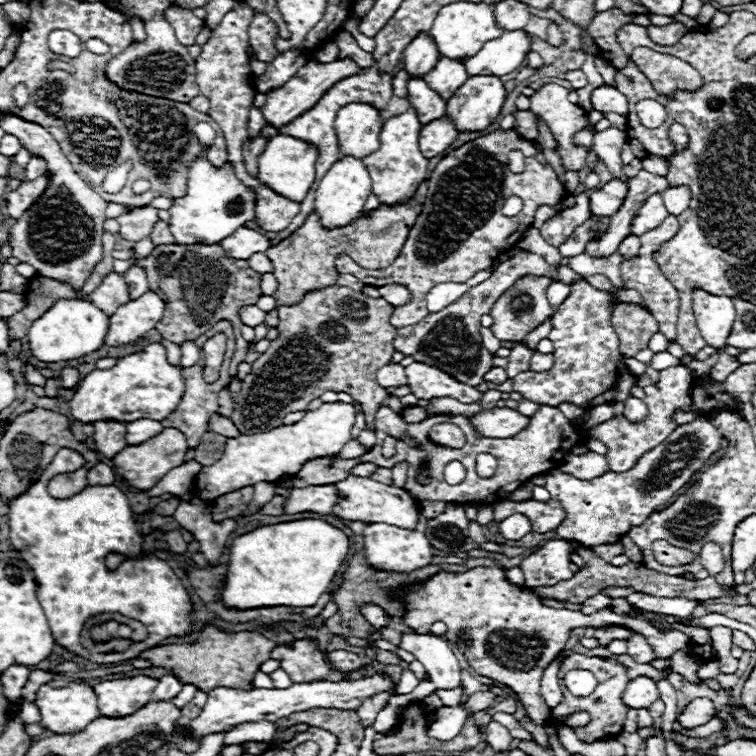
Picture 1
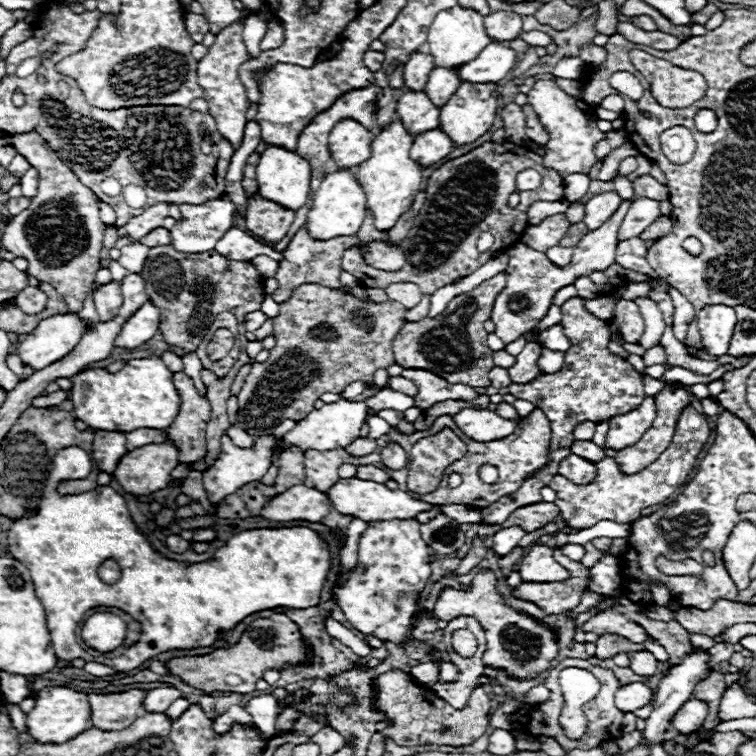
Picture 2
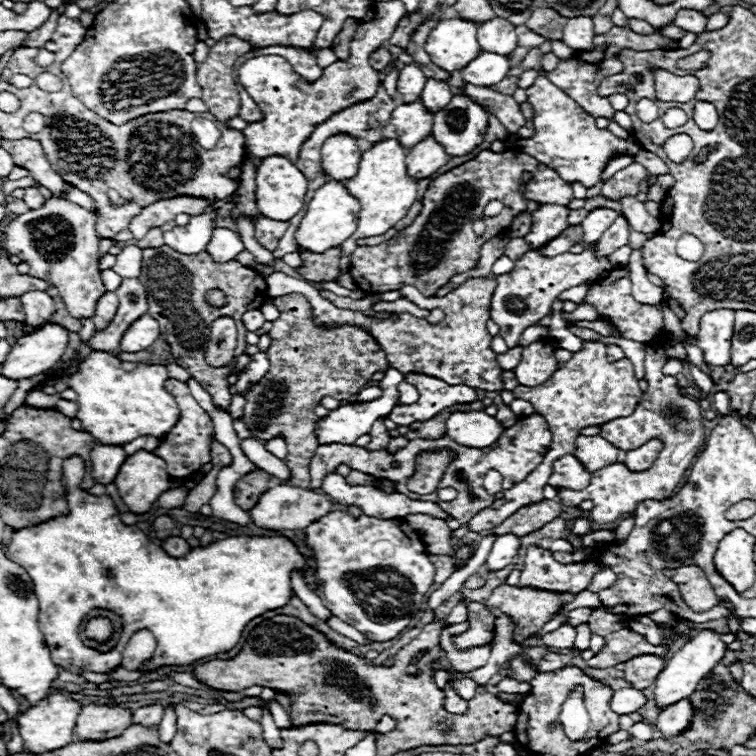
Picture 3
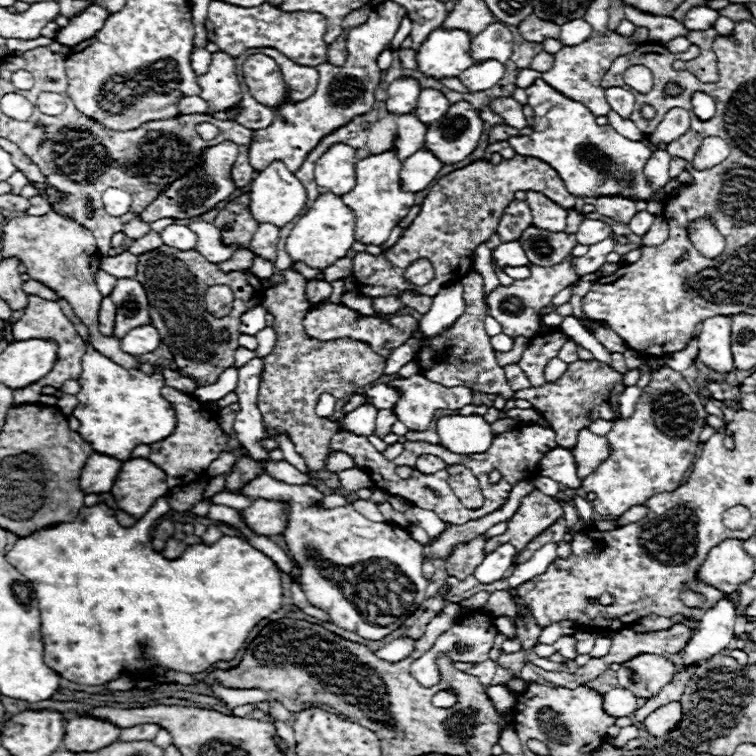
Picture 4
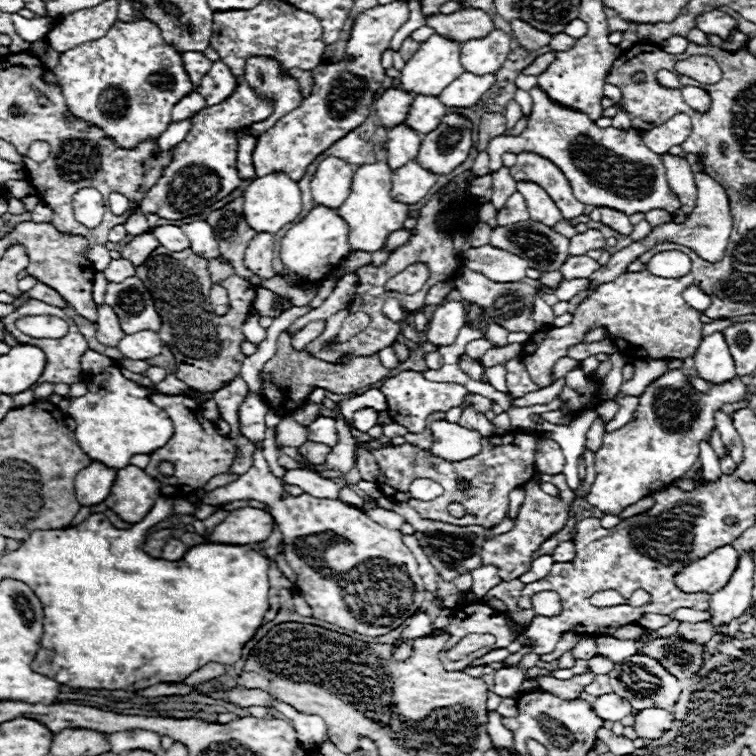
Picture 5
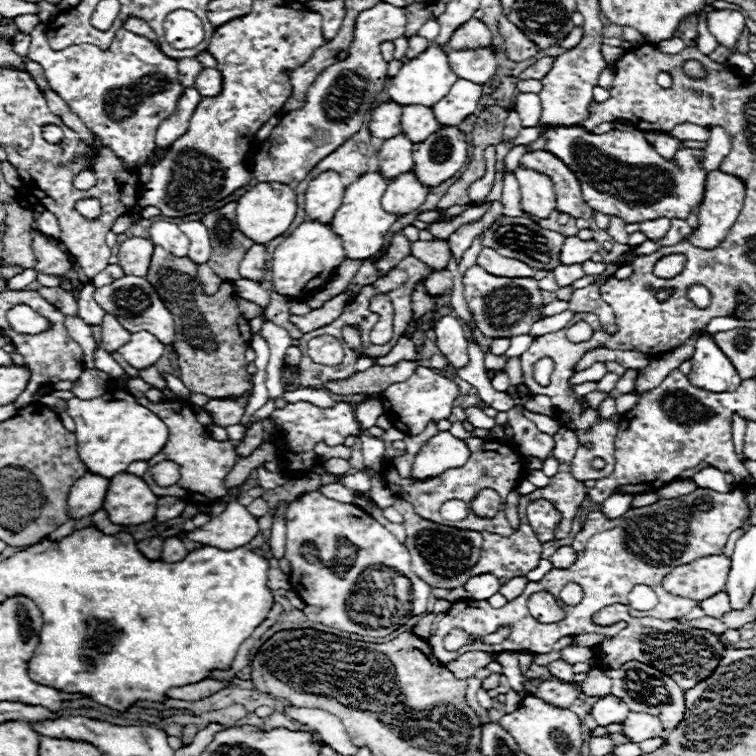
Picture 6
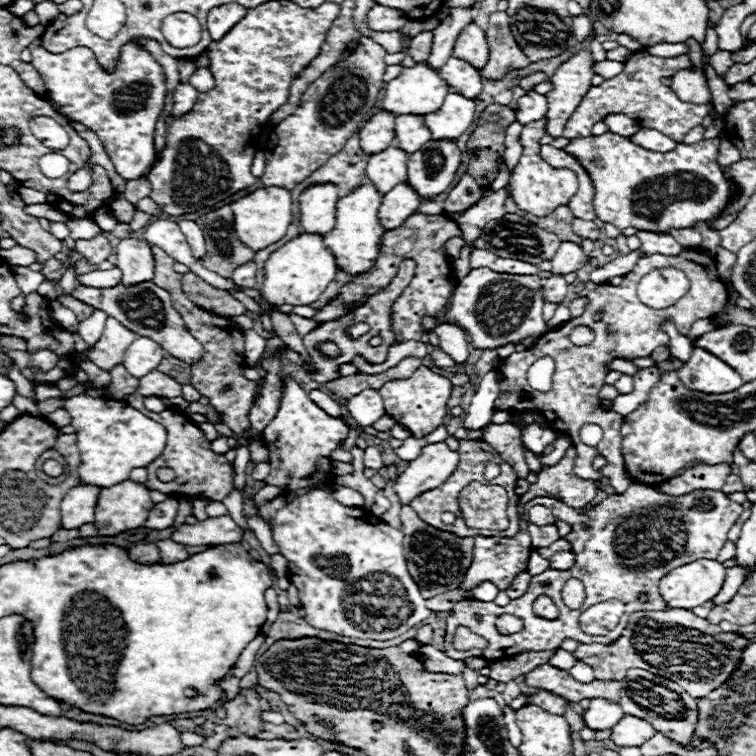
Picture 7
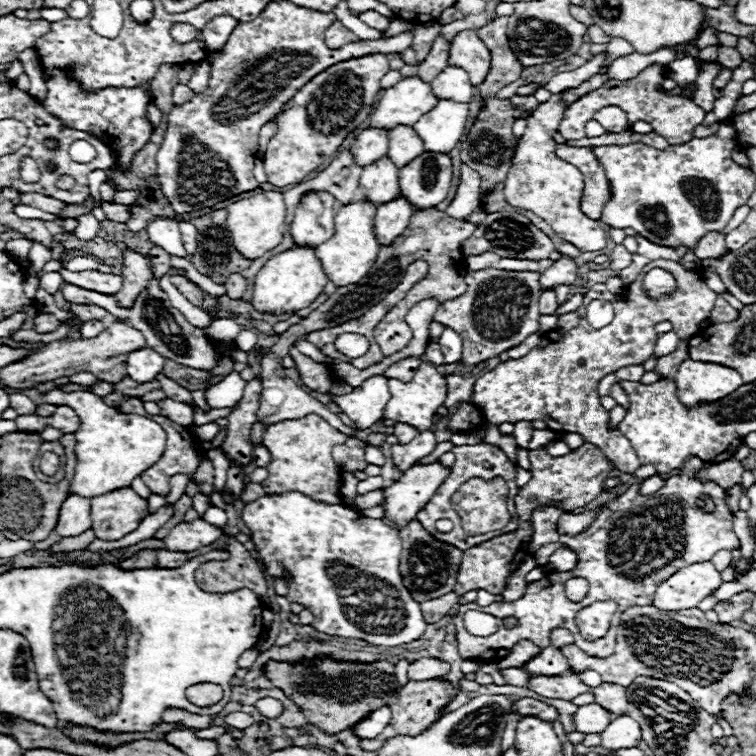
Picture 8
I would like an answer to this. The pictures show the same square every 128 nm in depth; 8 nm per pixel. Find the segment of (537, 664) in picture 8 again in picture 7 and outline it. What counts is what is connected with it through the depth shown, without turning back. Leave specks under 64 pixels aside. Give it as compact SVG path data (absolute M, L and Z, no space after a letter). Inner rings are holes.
M558 648L556 654L554 654L552 660L550 660L550 664L556 666L556 668L560 668L560 670L570 670L576 662L578 662L578 660L576 660L570 652L566 652L566 650L562 650L562 648ZM578 662L578 664L570 670L570 674L572 674L578 682L592 682L592 680L594 680L592 668L590 668L588 664L584 664L584 662Z

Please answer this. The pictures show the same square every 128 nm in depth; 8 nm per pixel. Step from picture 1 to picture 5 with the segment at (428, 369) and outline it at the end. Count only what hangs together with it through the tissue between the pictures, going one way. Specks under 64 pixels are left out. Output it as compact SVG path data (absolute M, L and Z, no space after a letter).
M400 372L392 378L386 378L382 388L388 400L388 414L392 416L394 422L402 424L408 428L408 432L420 434L426 428L426 418L432 412L446 412L452 406L460 406L466 402L468 390L462 384L454 384L454 382L430 382L422 376L422 372Z

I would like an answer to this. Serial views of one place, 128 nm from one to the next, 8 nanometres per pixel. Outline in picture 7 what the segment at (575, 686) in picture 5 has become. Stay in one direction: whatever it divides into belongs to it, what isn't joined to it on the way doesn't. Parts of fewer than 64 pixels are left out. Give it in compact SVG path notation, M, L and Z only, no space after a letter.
M540 690L538 694L528 696L528 702L536 704L536 706L540 706L540 708L552 712L552 714L564 714L566 704L570 704L566 698L556 696L556 694L552 694L552 692L546 692L546 690Z

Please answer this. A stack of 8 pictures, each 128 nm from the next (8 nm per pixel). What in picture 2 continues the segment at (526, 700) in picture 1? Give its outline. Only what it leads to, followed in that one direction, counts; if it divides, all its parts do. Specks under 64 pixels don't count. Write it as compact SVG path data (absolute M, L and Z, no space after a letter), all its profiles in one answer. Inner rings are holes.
M482 568L468 588L444 588L438 596L438 602L432 610L432 618L436 620L454 620L458 616L476 618L486 632L486 652L482 656L482 664L494 670L504 670L508 676L518 680L536 678L540 672L550 668L550 662L558 656L558 638L556 632L530 614L518 612L510 608L498 592L498 578L494 570ZM604 610L604 612L596 614L588 622L584 622L584 630L586 632L594 632L598 636L606 634L606 632L608 634L620 634L620 636L630 638L636 644L644 644L650 638L648 632L640 624L624 618L616 610Z

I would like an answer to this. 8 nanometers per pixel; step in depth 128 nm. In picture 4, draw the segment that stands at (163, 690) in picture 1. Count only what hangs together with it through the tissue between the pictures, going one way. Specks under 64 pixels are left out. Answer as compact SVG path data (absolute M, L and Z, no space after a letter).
M138 724L138 726L130 726L130 728L124 728L120 738L118 740L154 740L156 732L160 728L156 724Z

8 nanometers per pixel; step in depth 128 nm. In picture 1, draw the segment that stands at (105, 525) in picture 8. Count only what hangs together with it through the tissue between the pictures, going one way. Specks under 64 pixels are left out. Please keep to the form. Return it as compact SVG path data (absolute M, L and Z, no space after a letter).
M164 428L160 434L152 436L150 440L146 440L142 444L122 448L112 458L112 462L114 462L116 474L120 474L130 486L134 486L138 490L150 490L152 486L156 486L156 482L160 482L160 478L164 478L164 474L168 474L168 470L172 470L184 462L186 452L188 452L186 436L176 428Z

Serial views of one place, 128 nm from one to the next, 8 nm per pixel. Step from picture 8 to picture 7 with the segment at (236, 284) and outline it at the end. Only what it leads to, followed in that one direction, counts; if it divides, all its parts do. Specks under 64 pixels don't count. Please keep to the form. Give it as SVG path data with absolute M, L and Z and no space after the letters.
M248 262L248 264L244 264L244 266L238 266L236 272L234 272L230 278L232 278L236 284L240 284L240 286L252 288L252 286L256 284L256 270L258 270L258 266L256 266L254 262Z

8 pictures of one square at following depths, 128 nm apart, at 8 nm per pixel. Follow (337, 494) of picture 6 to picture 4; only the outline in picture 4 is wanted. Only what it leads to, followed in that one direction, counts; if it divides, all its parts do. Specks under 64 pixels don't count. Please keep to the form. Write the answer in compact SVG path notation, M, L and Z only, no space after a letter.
M268 460L268 462L264 464L264 470L266 470L272 478L278 478L278 480L284 482L284 484L296 484L296 486L310 484L310 476L302 474L300 470L296 470L292 464L288 464L288 462L284 462L284 460L280 460L280 462Z

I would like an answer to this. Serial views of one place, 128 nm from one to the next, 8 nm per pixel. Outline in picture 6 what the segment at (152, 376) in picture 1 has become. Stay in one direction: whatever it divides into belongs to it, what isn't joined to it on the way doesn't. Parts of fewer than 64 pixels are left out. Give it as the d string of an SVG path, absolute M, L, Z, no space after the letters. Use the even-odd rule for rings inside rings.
M66 316L66 326L68 326L68 334L72 334L72 338L76 338L76 342L80 342L80 346L84 350L84 366L96 368L96 364L94 364L96 342L92 338L90 326L78 316ZM112 386L106 394L92 400L72 398L66 412L76 422L74 434L80 460L88 466L88 472L104 478L126 472L128 464L136 460L150 460L168 442L168 426L120 386Z

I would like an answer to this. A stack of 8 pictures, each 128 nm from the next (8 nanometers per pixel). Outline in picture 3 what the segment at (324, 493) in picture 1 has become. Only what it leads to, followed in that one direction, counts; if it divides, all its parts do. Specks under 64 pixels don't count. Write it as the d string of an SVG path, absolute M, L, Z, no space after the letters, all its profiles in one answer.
M280 484L276 488L270 488L268 492L264 492L258 500L258 504L250 510L250 518L254 520L256 526L260 528L268 528L268 530L298 530L304 526L310 526L312 522L316 522L318 518L326 516L332 508L330 498L324 492L312 492L306 488L298 488L298 486L288 486L288 484Z

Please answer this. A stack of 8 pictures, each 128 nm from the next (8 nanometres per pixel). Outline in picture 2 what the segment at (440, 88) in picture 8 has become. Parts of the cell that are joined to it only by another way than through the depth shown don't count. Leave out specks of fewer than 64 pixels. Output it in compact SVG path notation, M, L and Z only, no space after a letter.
M492 12L484 18L488 34L492 34L494 40L510 40L516 38L522 32L522 18L514 12Z

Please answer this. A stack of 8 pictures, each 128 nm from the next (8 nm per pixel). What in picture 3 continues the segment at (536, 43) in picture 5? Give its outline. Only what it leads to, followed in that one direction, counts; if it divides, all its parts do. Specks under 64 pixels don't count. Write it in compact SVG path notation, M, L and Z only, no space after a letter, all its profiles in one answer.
M540 8L540 10L532 12L532 16L528 18L526 26L532 28L534 32L542 34L542 36L548 36L550 40L562 40L566 22L568 22L568 18L560 16L556 10Z

